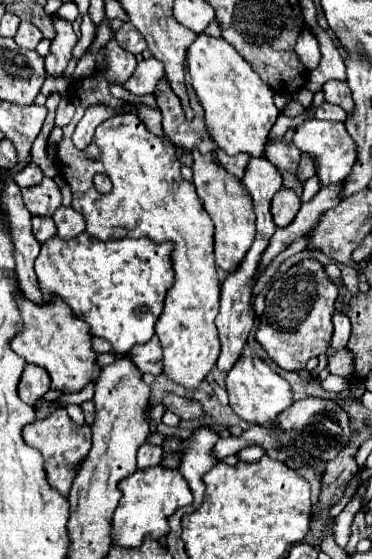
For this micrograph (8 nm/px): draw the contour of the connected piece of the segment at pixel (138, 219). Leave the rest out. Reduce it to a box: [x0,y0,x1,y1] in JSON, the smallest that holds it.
[57,38,219,388]

